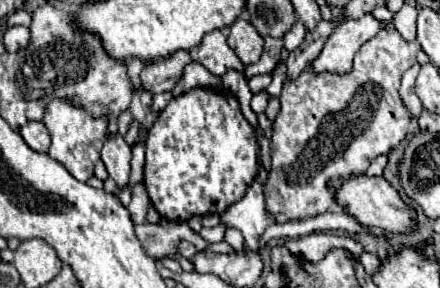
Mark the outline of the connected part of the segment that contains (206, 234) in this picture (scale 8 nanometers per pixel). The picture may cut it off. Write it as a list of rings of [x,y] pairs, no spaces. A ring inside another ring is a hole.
[[[218,225],[218,227],[214,227],[214,229],[206,229],[206,227],[202,227],[202,231],[200,231],[200,235],[208,241],[208,243],[220,243],[222,239],[224,239],[224,231],[226,231],[226,225]]]

